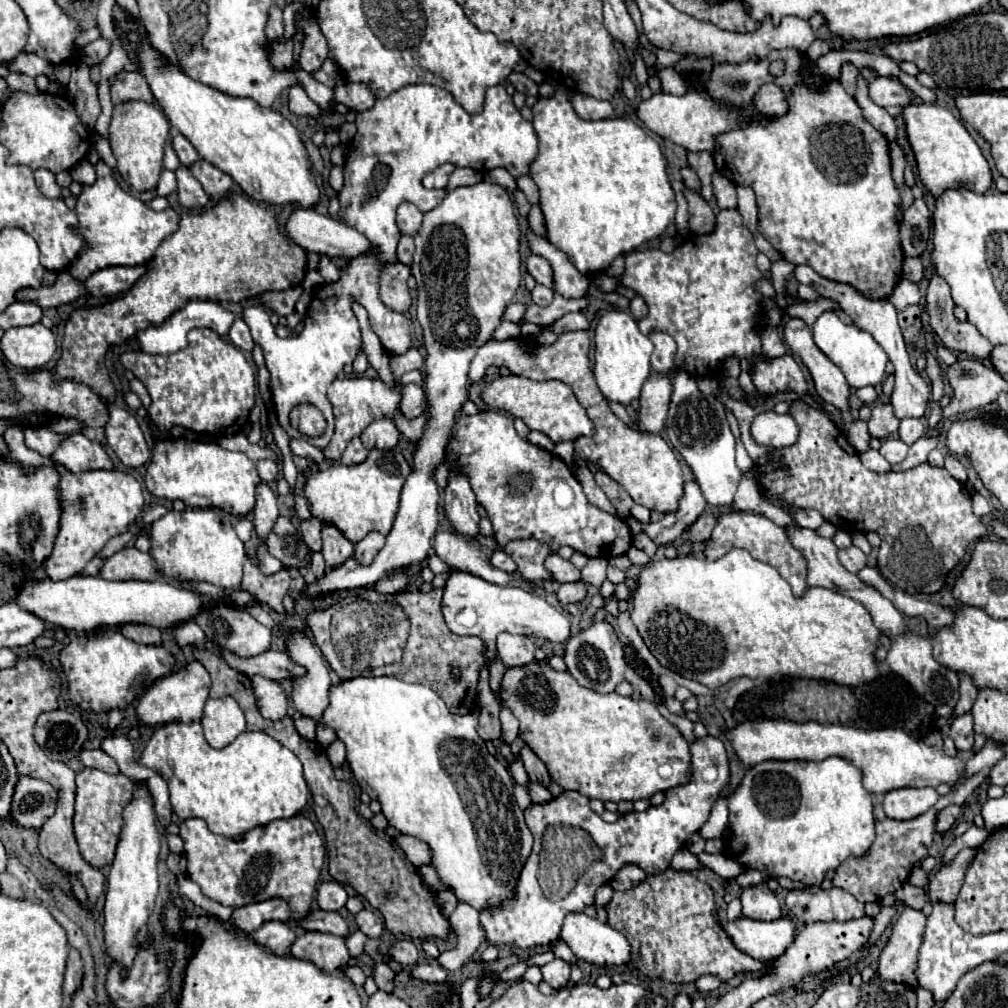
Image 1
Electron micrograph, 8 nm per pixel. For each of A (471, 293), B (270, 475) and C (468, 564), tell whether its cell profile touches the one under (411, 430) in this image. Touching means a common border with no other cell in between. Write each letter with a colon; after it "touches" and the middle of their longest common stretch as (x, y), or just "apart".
A: touches (424, 428)
B: apart
C: apart

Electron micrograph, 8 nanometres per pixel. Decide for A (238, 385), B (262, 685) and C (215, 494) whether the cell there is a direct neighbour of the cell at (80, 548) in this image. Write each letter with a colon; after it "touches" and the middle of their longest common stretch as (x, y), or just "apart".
A: apart
B: apart
C: touches (142, 485)

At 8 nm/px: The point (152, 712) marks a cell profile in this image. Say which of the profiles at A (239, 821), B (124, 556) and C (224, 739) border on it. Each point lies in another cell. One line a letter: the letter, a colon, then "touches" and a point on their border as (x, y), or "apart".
A: touches (178, 722)
B: apart
C: touches (203, 710)

